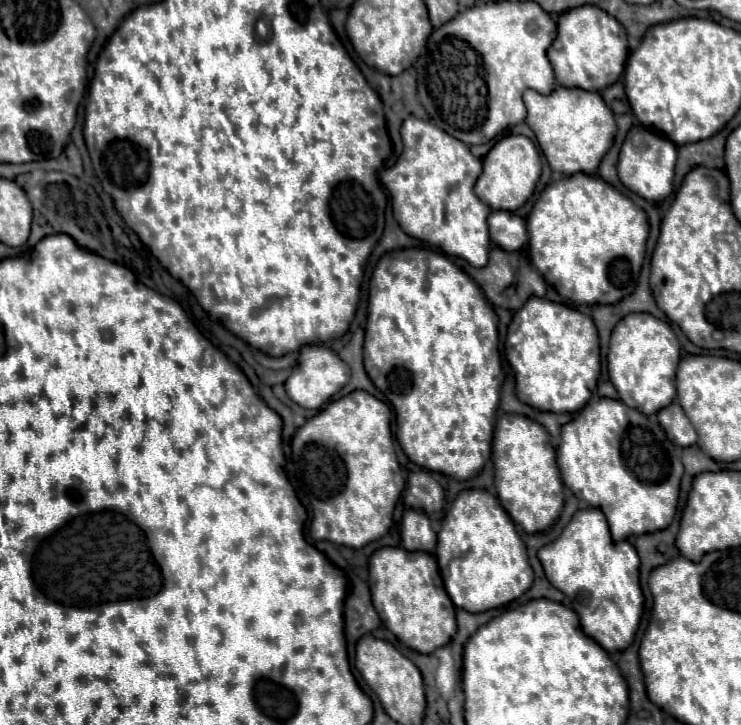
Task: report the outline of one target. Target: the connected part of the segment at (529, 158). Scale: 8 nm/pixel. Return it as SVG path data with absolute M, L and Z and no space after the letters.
M508 135L502 137L484 157L484 171L478 177L474 191L490 209L516 211L534 193L534 187L540 179L540 169L540 155L534 143L524 135Z

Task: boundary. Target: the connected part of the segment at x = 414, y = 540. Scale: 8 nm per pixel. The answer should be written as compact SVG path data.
M408 509L402 515L402 545L408 551L426 551L434 553L436 533L430 525L430 519L416 509Z

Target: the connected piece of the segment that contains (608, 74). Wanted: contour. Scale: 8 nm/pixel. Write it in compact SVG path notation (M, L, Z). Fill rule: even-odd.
M582 5L558 17L558 37L548 49L548 59L560 85L602 91L622 77L628 59L628 39L624 27L606 11Z

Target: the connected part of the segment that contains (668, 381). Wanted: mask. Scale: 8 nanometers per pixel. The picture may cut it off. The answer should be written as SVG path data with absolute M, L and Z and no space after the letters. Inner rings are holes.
M648 313L626 315L612 331L608 351L608 373L620 399L644 415L658 413L676 397L676 367L680 363L680 345L668 323Z

